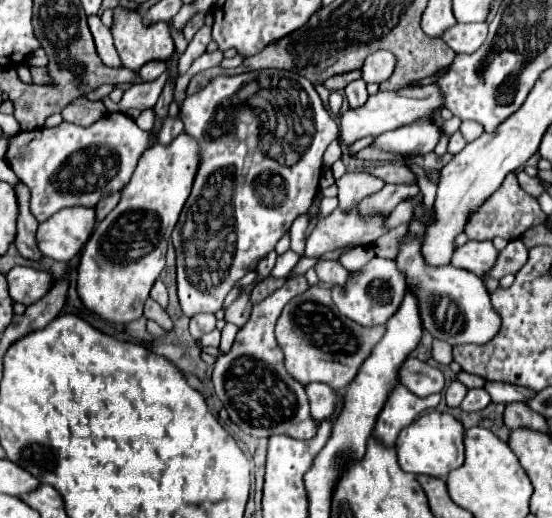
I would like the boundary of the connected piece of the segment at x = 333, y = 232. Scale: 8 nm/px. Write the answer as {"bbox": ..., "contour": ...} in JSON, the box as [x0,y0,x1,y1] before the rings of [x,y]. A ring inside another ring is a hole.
{"bbox":[306,207,388,257],"contour":[[[336,207],[328,217],[322,217],[306,241],[306,257],[320,257],[326,251],[346,247],[366,247],[386,233],[388,215],[360,215],[358,207],[348,211]]]}

